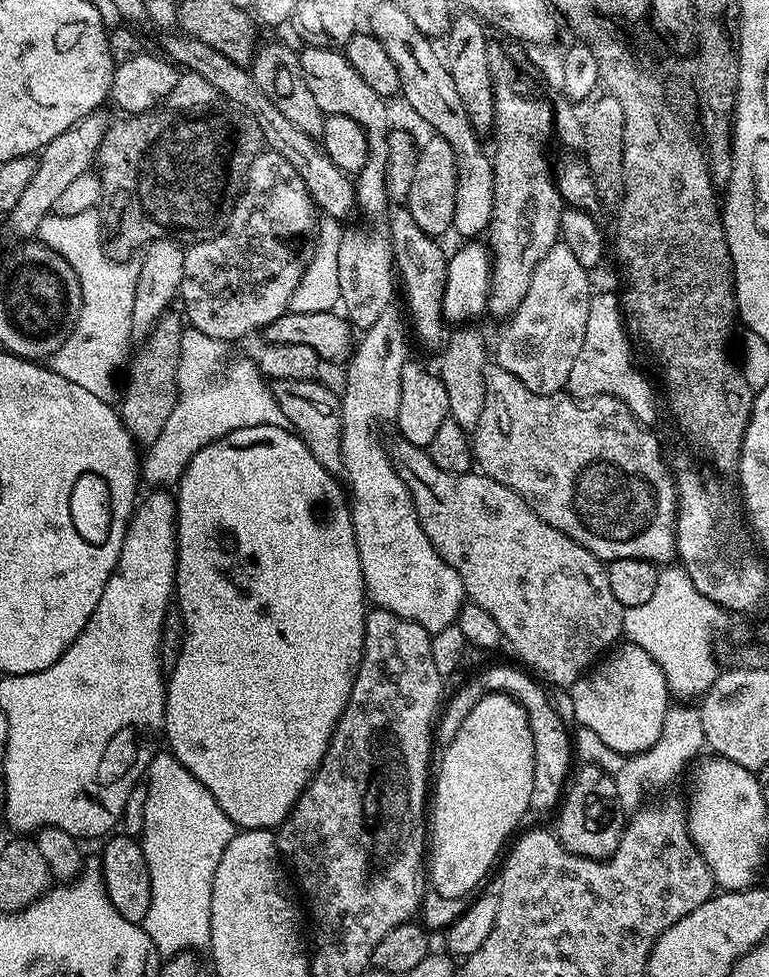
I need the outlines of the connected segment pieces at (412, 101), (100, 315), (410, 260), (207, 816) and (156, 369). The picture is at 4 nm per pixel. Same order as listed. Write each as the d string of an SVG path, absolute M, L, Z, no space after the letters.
M399 3L380 4L372 12L371 35L379 40L382 50L390 56L400 79L399 95L416 111L420 120L425 120L433 128L435 135L452 147L456 158L456 193L454 194L454 218L451 231L464 238L480 238L490 226L490 218L494 214L494 170L489 153L484 153L476 133L466 118L466 110L462 107L462 98L458 98L458 89L454 86L454 78L450 78L445 61L436 53L433 41L424 36L406 18Z
M93 210L82 214L70 214L69 216L48 215L42 218L42 226L38 233L39 243L47 244L53 248L64 261L72 267L74 274L80 279L80 314L76 323L68 331L68 336L62 342L62 346L50 358L50 367L54 374L62 374L62 378L74 382L74 386L82 386L94 398L102 398L109 402L115 401L118 396L118 384L116 388L116 367L124 356L124 351L130 345L132 334L132 303L136 293L136 281L130 274L120 272L120 268L109 266L105 263L105 257L100 257L98 246L98 224L101 213Z
M396 206L391 209L390 215L387 217L386 231L388 238L392 242L392 259L394 261L395 271L398 273L398 280L404 283L404 292L408 295L408 312L412 315L410 318L410 328L416 336L428 348L439 349L445 343L446 321L444 318L444 287L446 286L446 274L448 273L448 256L446 252L440 249L441 241L439 239L428 236L418 222L414 222L414 214L410 214L407 206Z
M167 750L157 751L153 755L146 773L147 784L148 789L144 792L144 836L142 835L142 847L146 858L146 866L150 870L150 910L146 910L146 918L142 925L144 933L151 938L156 951L164 958L179 952L187 953L189 950L196 950L192 948L207 949L210 945L210 898L214 886L214 870L218 870L218 862L222 859L222 853L225 852L226 846L230 846L230 838L236 835L238 829L230 818L226 818L222 806L218 806L218 802L214 802L214 794L210 794L210 790L206 790L206 786L202 786L202 782L198 782L198 778L194 778L194 774L190 774L190 770L186 770L186 766L182 766L182 762L178 762L178 758Z
M165 311L164 315L152 325L142 346L136 352L136 357L132 360L132 365L128 368L128 385L123 385L122 395L118 400L118 411L120 420L126 426L126 430L132 435L137 445L149 446L161 433L162 428L169 421L170 412L174 410L177 388L176 379L178 378L179 366L179 343L182 342L183 332L186 324L179 315L175 316L175 311Z

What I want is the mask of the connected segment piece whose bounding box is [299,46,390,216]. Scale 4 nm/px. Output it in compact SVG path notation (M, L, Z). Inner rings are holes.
M305 47L299 53L302 74L306 78L306 86L310 86L310 94L318 102L318 106L329 116L345 116L352 118L364 131L368 139L368 157L362 170L355 173L356 208L372 216L375 212L387 213L390 208L388 191L386 190L386 154L388 153L388 108L385 97L374 94L370 86L360 79L358 72L350 66L343 51L334 48Z

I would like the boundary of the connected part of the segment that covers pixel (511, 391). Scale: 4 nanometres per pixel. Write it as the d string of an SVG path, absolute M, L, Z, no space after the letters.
M489 366L484 372L486 378L486 403L482 406L482 418L478 422L472 440L472 451L475 463L483 475L494 478L494 482L502 482L502 486L510 486L510 490L520 493L530 510L542 522L554 526L562 534L566 534L578 546L590 550L602 561L617 560L618 558L638 558L639 560L649 560L651 564L663 565L663 560L672 560L676 547L676 478L673 469L668 469L668 464L664 461L664 452L660 449L660 440L652 432L647 432L645 425L636 419L627 406L616 396L600 396L591 402L584 403L579 399L567 394L557 394L555 396L536 396L514 374L510 374L506 369L499 366Z

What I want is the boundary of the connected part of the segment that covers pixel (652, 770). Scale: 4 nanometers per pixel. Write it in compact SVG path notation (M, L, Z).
M690 704L669 707L666 718L663 719L663 730L658 742L646 752L627 757L622 768L614 775L619 802L625 811L637 809L646 792L658 790L670 783L690 760L695 761L702 754L700 752L705 746L699 709Z

